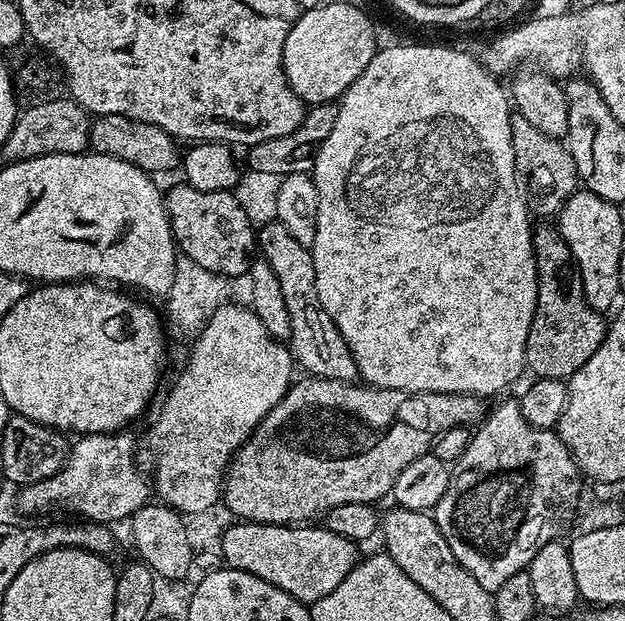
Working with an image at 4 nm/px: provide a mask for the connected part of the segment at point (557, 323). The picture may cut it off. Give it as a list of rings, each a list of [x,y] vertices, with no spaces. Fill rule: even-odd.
[[[537,224],[532,231],[532,246],[536,255],[536,278],[538,279],[538,303],[534,311],[534,319],[530,327],[530,335],[526,339],[527,368],[536,372],[537,378],[558,377],[567,379],[598,351],[606,332],[606,317],[601,310],[590,307],[586,303],[586,295],[582,291],[582,279],[576,272],[576,262],[572,260],[570,247],[562,239],[559,228],[555,224]]]

